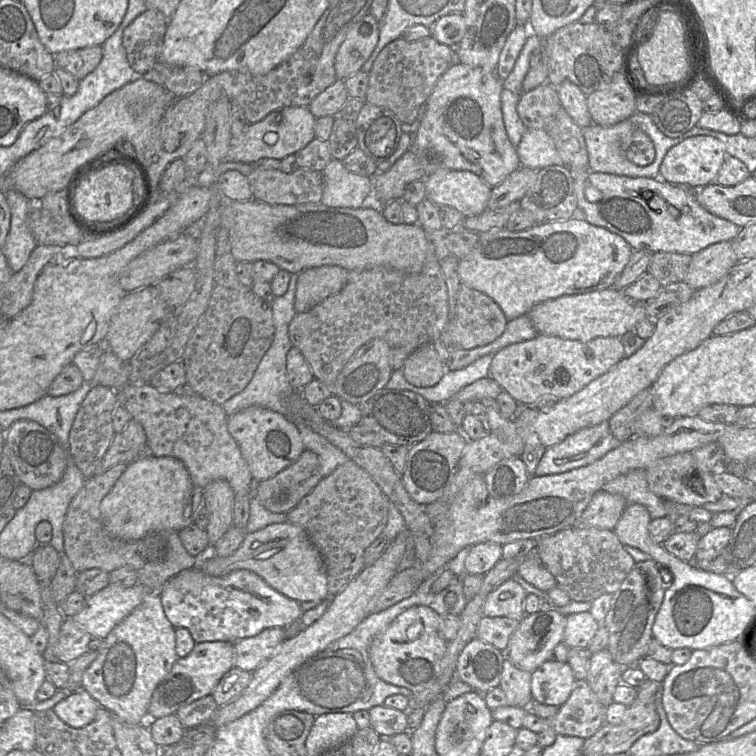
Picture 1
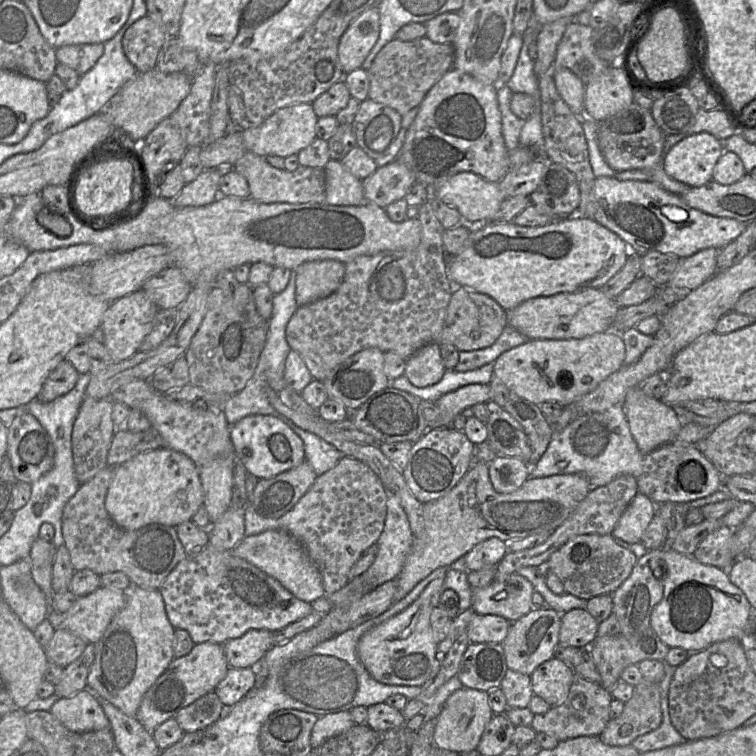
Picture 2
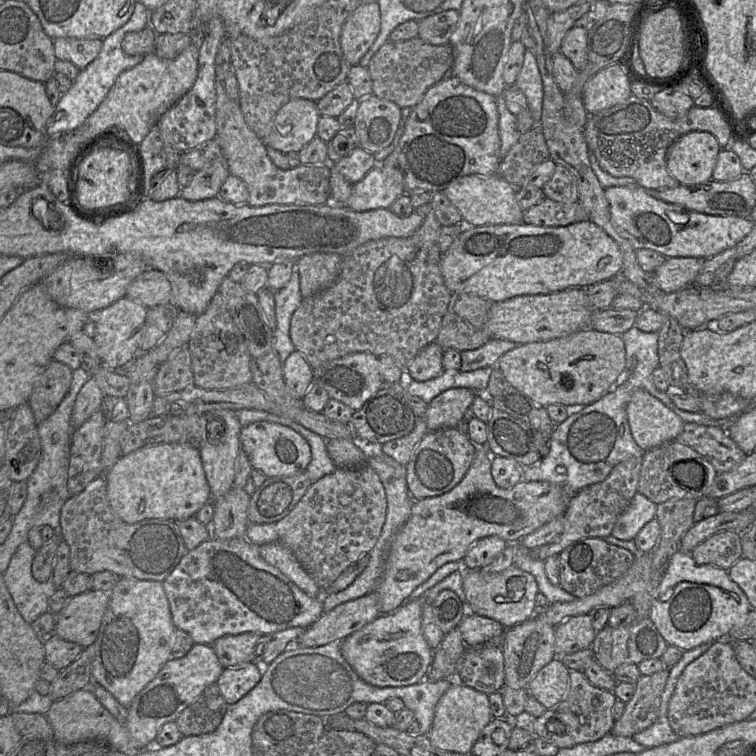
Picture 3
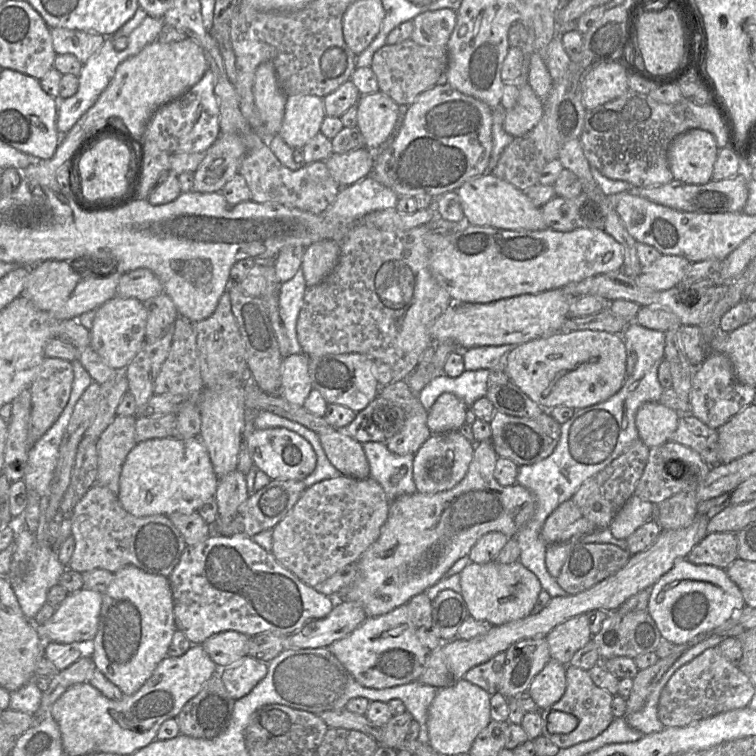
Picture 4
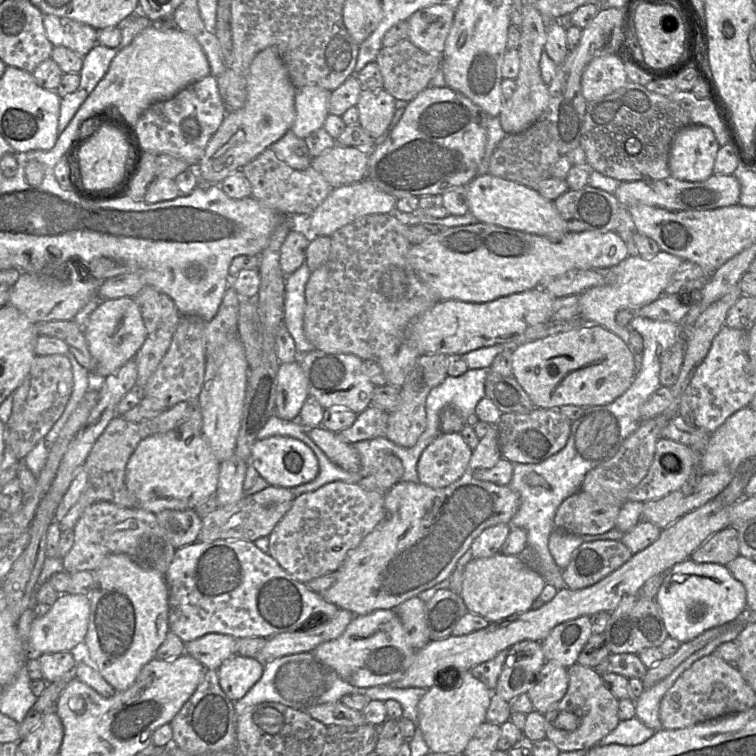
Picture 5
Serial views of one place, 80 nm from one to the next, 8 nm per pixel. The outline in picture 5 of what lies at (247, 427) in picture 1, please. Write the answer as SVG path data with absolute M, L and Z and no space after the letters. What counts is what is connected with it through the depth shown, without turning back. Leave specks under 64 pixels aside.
M287 436L257 439L252 446L251 463L269 485L293 488L312 481L319 472L313 450L301 440Z

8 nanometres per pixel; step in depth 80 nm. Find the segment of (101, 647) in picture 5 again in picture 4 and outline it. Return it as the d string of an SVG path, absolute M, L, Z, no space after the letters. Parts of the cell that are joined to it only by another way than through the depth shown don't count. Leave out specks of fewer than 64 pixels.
M126 565L114 573L113 579L102 593L102 605L97 634L91 655L96 668L126 696L135 694L153 675L158 664L168 657L168 649L176 631L172 591L168 577L144 572Z

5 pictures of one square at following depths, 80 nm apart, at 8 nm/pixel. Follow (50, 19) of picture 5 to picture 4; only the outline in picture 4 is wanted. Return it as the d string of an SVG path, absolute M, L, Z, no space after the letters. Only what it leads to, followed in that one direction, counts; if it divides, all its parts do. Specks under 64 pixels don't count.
M51 28L50 33L56 54L73 54L82 64L84 64L104 42L104 36L97 32Z

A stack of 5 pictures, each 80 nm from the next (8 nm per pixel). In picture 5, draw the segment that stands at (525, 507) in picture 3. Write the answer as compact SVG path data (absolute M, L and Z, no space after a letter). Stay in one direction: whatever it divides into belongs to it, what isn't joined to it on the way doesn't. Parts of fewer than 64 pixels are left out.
M491 425L488 433L472 450L464 474L452 484L442 488L431 488L419 482L399 481L393 485L384 495L383 519L358 546L347 553L337 569L335 583L319 594L339 609L346 609L354 615L365 615L375 610L396 609L407 599L447 579L460 557L484 529L501 523L510 523L519 508L519 494L511 486L500 486L474 477L476 469L493 468L501 457L498 429L496 425Z

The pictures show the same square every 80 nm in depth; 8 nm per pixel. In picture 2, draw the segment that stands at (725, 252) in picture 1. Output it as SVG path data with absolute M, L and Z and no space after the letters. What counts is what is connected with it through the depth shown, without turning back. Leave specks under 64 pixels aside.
M707 248L689 257L680 258L677 268L666 285L695 290L718 272L716 261L719 250Z

